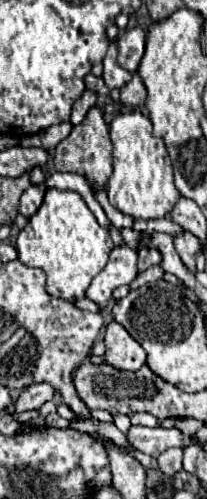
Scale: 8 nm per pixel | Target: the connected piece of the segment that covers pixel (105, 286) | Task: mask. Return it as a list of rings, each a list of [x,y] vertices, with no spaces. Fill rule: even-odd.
[[[114,247],[110,253],[110,261],[104,267],[104,271],[100,271],[92,285],[86,291],[86,297],[90,301],[94,301],[100,307],[106,307],[108,301],[112,299],[112,291],[120,285],[128,285],[136,279],[138,275],[138,267],[136,267],[136,251],[132,251],[130,247]]]

